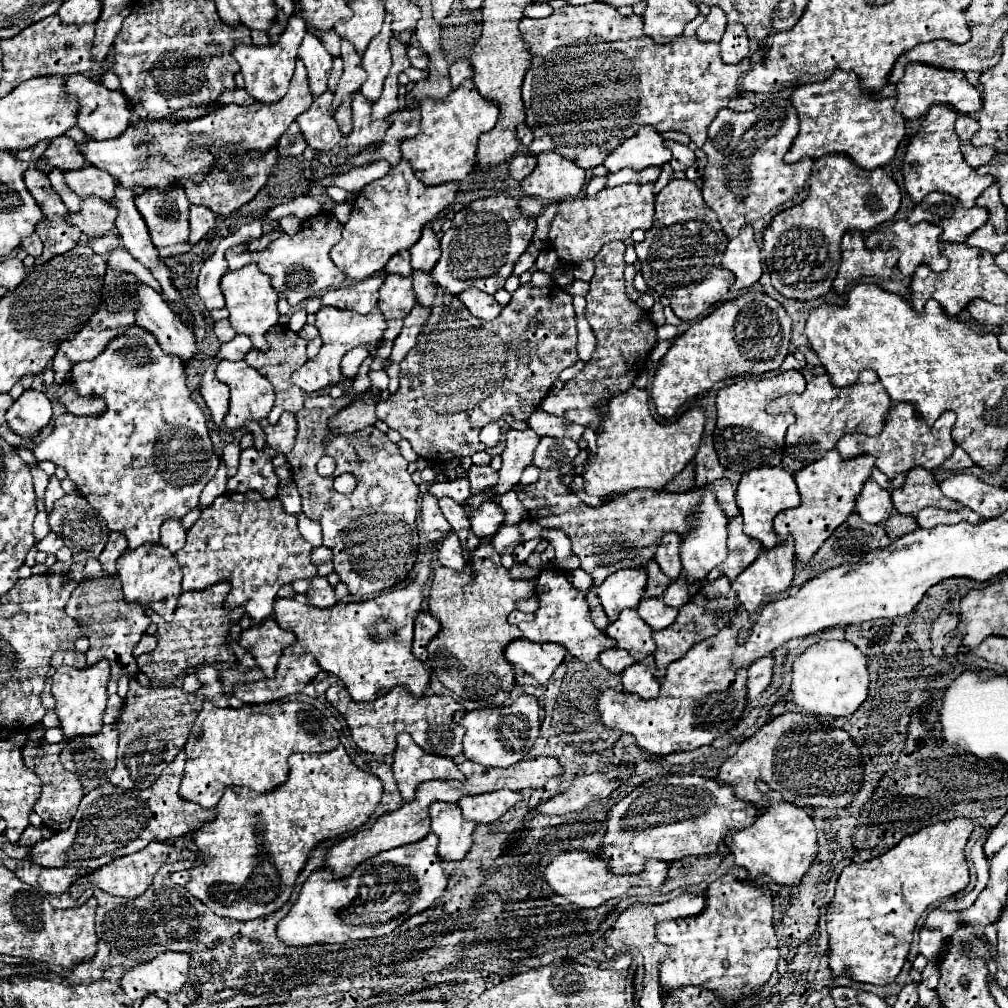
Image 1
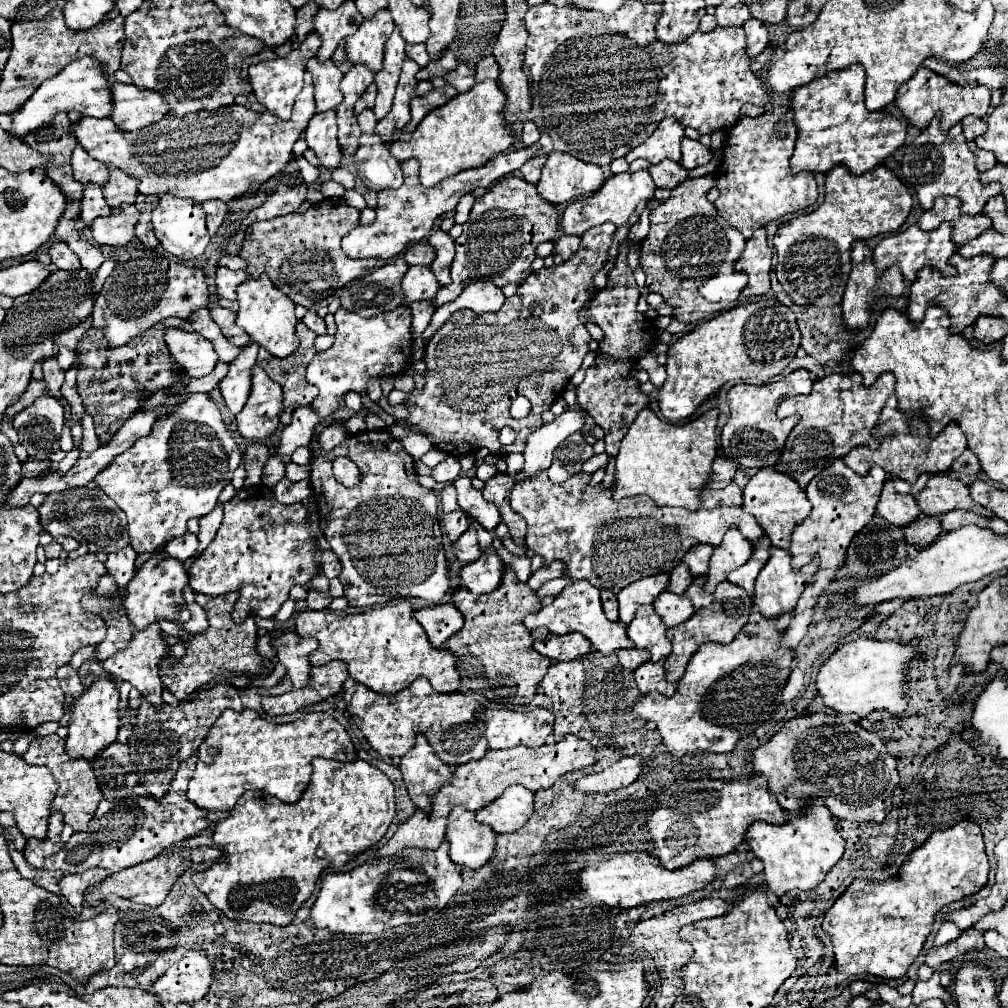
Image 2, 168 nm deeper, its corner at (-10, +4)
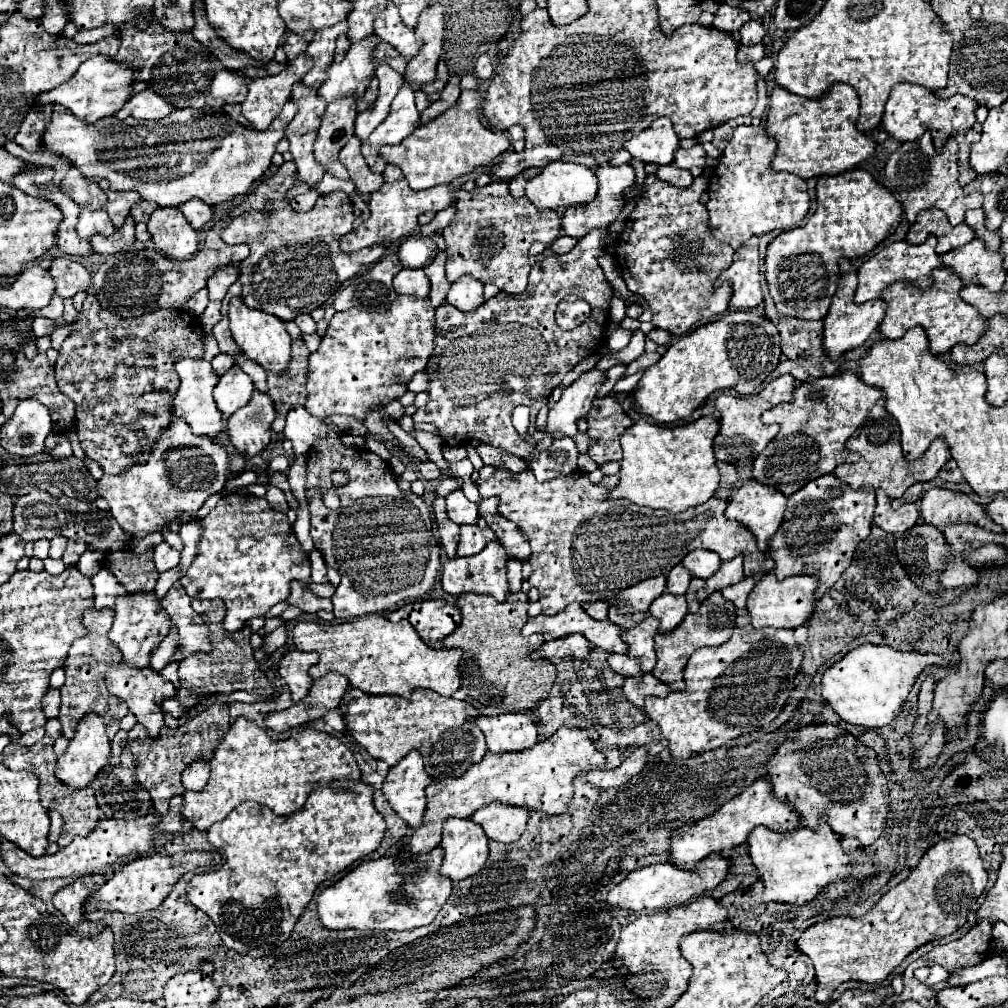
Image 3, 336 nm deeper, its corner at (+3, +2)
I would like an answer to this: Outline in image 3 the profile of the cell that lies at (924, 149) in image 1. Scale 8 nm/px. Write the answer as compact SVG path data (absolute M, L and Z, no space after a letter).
M929 131L917 141L901 143L885 165L885 177L889 179L895 199L903 205L909 223L915 221L919 211L937 207L947 213L951 225L959 225L965 219L967 209L979 209L983 205L983 195L979 191L967 195L957 181L957 143L953 137L949 137L949 141L943 145L941 153L935 151Z

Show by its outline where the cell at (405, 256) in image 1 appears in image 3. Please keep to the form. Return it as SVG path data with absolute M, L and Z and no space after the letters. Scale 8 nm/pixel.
M413 235L413 237L407 237L399 251L399 261L403 267L409 267L409 269L419 269L419 267L425 267L429 265L435 255L437 255L437 245L429 239L429 237L419 237L419 235Z

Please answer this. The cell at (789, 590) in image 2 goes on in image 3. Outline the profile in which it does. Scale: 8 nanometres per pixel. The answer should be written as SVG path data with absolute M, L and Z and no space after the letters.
M773 571L761 575L761 579L755 583L747 599L747 611L751 615L751 625L755 629L761 629L761 627L793 629L793 627L803 625L815 609L815 599L813 599L815 589L817 589L817 579L813 579L813 575L807 575L807 577L793 575L793 577L785 577L783 581L779 581Z

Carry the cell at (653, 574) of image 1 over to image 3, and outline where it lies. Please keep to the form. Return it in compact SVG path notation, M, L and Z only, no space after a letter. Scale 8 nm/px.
M677 565L677 567L673 567L673 571L669 571L669 575L667 575L667 593L673 593L673 595L685 595L685 591L687 591L687 585L689 585L689 579L691 579L691 575L689 575L689 571L685 569L685 567L681 567L681 565Z

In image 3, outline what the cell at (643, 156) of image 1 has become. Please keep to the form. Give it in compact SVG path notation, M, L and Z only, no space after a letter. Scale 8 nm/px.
M667 117L655 119L645 131L625 141L623 145L633 159L655 165L669 165L673 161L675 149L679 147L679 137Z

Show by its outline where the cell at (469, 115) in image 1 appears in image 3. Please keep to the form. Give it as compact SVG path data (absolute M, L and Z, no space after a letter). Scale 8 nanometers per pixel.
M477 89L463 91L449 111L429 121L427 125L419 125L413 131L413 135L409 135L409 139L405 139L401 145L381 147L379 155L387 163L401 167L413 191L429 189L441 183L451 183L455 177L471 173L475 167L493 165L495 161L499 161L497 157L511 147L511 143L503 131L485 127L481 103L483 103L481 91Z

